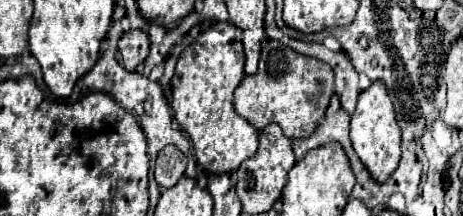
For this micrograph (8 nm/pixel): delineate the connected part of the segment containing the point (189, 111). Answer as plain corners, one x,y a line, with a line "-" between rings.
212,22
200,32
196,42
184,48
170,80
172,108
180,128
194,144
198,166
208,174
232,172
242,160
254,156
258,148
258,130
234,112
232,92
244,76
242,32
230,22

